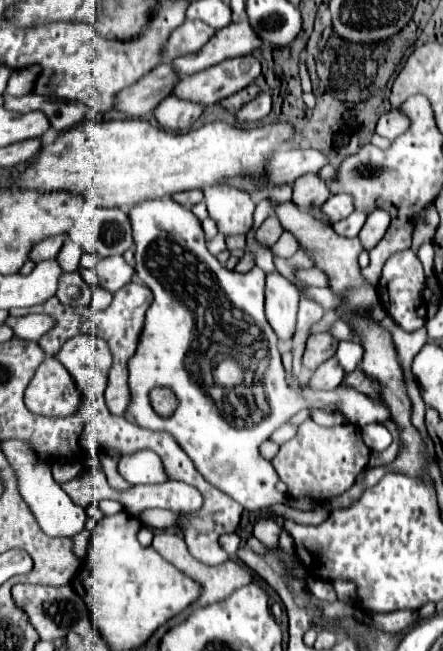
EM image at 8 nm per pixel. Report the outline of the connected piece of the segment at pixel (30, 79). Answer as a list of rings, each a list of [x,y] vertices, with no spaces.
[[[15,70],[9,78],[9,84],[7,84],[7,94],[29,94],[33,92],[33,86],[35,86],[35,76],[31,74],[31,70]]]

